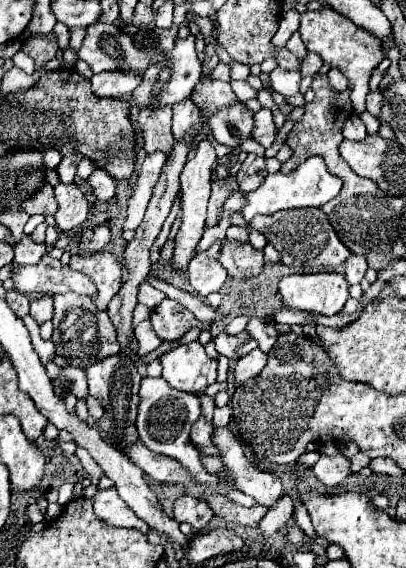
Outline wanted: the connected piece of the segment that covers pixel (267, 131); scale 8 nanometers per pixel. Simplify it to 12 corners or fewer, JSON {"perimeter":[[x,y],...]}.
{"perimeter":[[269,108],[253,114],[251,138],[263,148],[275,140],[275,124]]}

